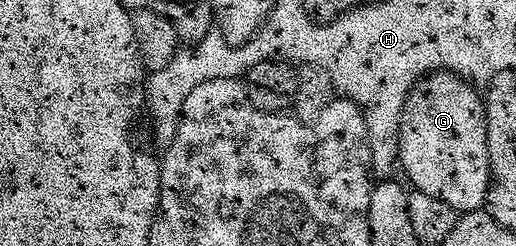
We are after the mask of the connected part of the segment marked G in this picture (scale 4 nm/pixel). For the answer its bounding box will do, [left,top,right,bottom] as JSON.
[399,70,490,213]

